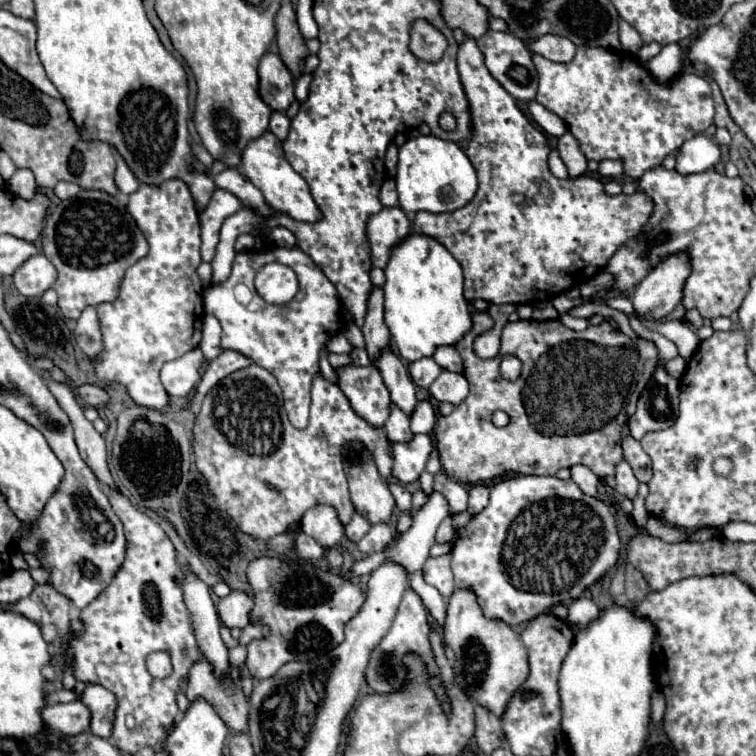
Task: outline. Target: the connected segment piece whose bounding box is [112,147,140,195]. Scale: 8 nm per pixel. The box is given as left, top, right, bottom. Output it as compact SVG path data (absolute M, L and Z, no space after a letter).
M112 147L112 153L114 153L114 157L116 157L116 187L118 187L118 191L120 193L126 193L126 195L130 195L130 193L134 193L138 187L140 187L140 181L136 179L136 175L130 171L130 167L126 165L126 161L122 159L122 155Z

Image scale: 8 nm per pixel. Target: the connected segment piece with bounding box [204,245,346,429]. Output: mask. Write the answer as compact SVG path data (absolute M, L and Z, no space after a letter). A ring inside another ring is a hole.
M268 247L264 251L242 251L236 253L232 273L224 283L212 285L204 291L204 309L214 315L222 325L222 349L238 351L252 359L262 369L270 371L282 391L284 391L284 409L290 417L290 423L298 429L308 425L308 407L310 407L310 387L314 375L320 371L320 353L326 351L328 341L346 327L340 315L340 297L336 287L320 271L320 267L300 249L300 247ZM264 263L294 263L294 273L298 273L300 289L296 297L286 305L268 305L256 293L254 278ZM235 288L252 291L252 301L242 304L235 297Z

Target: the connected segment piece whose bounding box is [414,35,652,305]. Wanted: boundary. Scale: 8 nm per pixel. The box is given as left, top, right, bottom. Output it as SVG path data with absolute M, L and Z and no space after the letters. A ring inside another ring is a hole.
M466 35L458 47L458 71L470 101L474 123L474 135L468 141L466 155L478 173L480 187L474 199L462 209L450 213L418 211L414 219L414 231L436 237L436 241L440 241L456 257L464 271L464 297L468 301L484 299L488 303L536 305L540 301L552 301L558 293L588 283L592 275L598 275L602 271L616 247L640 233L640 229L652 215L652 201L648 201L644 193L622 193L616 197L608 197L604 193L602 181L588 175L580 175L578 179L554 177L548 169L550 147L546 145L544 133L530 125L530 121L518 109L516 101L490 75L484 65L484 55L474 37ZM534 181L544 181L550 187L550 203L538 205L534 199L528 199L528 185L532 185Z

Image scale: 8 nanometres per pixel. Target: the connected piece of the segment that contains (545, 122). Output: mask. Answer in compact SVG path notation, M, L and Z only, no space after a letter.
M532 101L532 103L530 103L530 115L532 115L532 119L534 119L548 135L560 137L560 135L566 133L564 121L560 121L560 117L556 117L552 111L544 109L538 101Z

